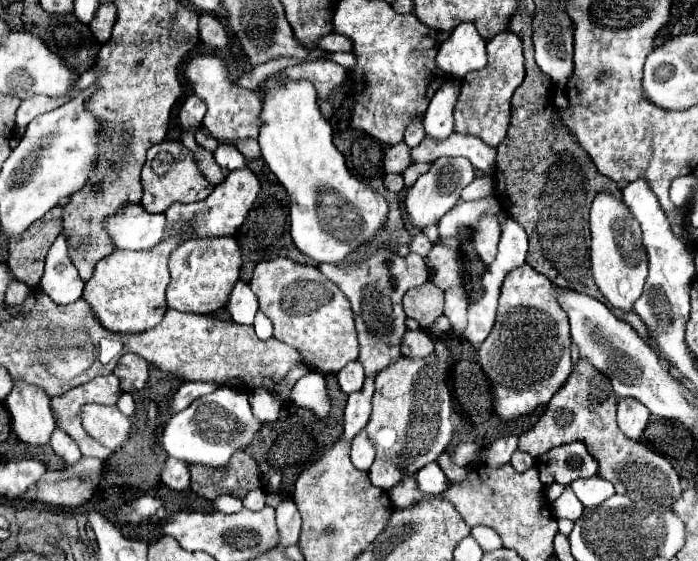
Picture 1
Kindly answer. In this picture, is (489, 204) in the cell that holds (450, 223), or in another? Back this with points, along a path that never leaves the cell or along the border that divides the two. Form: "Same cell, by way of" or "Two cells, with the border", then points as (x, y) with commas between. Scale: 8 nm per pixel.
Same cell, by way of (469, 212)

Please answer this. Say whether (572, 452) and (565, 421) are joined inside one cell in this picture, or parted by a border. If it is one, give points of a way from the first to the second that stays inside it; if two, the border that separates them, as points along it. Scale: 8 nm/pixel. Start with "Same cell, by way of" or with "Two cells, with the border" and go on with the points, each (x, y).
Two cells, with the border (535, 458), (540, 457), (549, 449), (553, 449), (553, 447), (581, 441), (598, 463), (596, 476)

